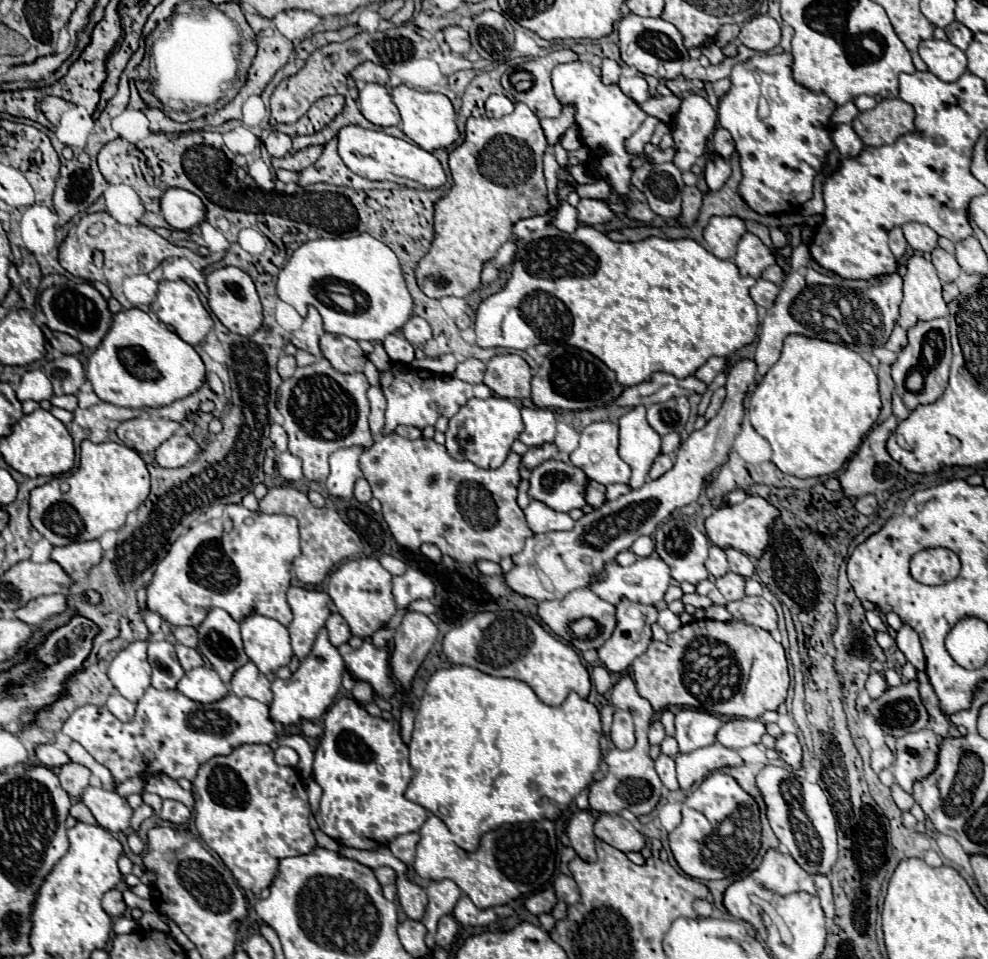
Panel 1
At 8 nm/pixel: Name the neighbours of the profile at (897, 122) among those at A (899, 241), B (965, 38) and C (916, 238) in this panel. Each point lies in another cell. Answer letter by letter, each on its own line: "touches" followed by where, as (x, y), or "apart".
A: apart
B: apart
C: apart

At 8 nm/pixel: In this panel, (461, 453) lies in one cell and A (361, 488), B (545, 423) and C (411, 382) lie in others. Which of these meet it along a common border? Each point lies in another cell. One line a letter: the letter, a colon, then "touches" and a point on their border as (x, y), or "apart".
A: apart
B: touches (522, 422)
C: touches (468, 401)

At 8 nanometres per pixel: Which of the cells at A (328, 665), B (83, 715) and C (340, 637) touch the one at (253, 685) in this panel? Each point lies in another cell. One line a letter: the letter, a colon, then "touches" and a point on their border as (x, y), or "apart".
A: touches (272, 693)
B: touches (249, 697)
C: apart

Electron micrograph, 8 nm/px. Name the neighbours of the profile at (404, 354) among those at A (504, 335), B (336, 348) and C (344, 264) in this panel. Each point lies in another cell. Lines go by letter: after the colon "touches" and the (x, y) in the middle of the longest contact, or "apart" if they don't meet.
A: apart
B: apart
C: touches (389, 334)

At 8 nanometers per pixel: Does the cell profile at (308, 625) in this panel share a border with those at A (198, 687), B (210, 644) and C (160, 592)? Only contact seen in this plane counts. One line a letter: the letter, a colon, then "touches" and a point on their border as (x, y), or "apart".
A: apart
B: apart
C: touches (289, 605)

